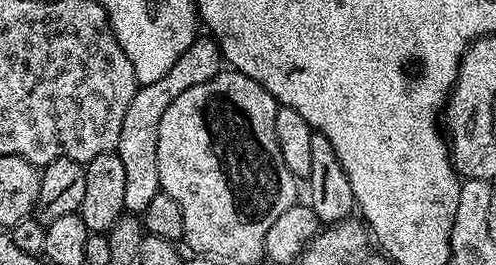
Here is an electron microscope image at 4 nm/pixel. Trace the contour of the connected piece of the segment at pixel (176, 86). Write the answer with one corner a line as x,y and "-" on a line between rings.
199,37
194,40
184,53
180,53
180,61
170,66
164,77
155,79
152,85
141,85
137,93
132,97
132,105
128,105
128,113
124,113
124,125
120,125
120,141
116,148
120,161
124,161
124,205
130,213
140,213
148,209
152,197
156,197
161,191
160,165
156,165
156,137
160,137
160,121
164,117
164,109
184,93
184,89
192,89
192,85
204,85
212,77
216,77
219,71
223,70
224,60
222,51
218,48
217,42
210,37

